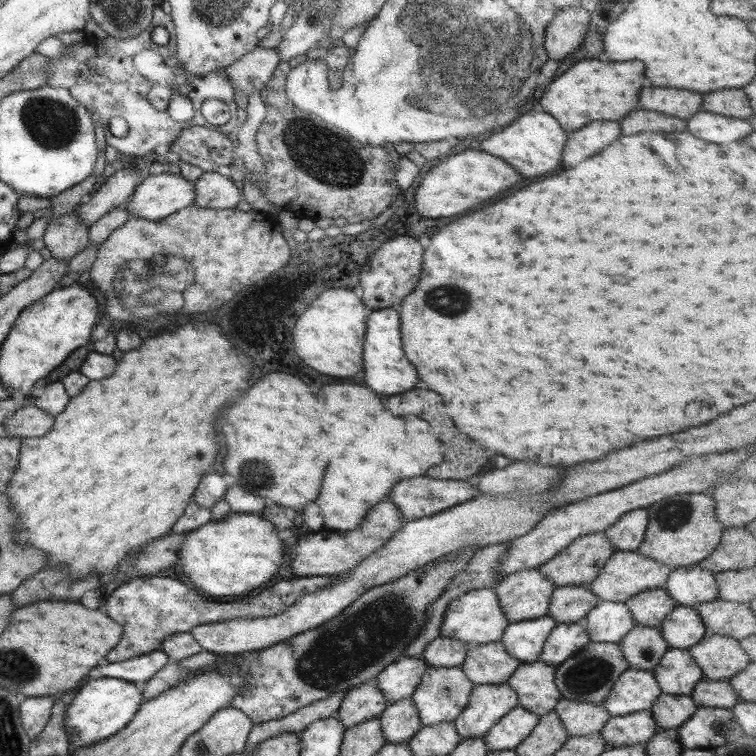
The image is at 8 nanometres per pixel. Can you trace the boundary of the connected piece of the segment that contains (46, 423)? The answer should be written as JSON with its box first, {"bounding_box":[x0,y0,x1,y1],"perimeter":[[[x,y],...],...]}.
{"bounding_box":[2,404,54,439],"perimeter":[[[33,404],[22,406],[17,412],[7,416],[2,423],[3,430],[12,437],[39,439],[51,429],[54,418],[45,415]]]}

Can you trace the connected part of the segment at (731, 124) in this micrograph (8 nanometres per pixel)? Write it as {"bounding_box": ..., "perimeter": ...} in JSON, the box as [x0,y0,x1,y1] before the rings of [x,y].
{"bounding_box":[687,112,753,144],"perimeter":[[[697,112],[687,120],[687,130],[705,142],[729,144],[753,132],[751,124],[740,118],[719,116],[709,112]]]}

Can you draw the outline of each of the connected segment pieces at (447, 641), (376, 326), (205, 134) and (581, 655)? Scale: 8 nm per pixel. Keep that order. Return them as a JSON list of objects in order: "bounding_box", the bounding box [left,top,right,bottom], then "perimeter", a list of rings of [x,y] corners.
[{"bounding_box":[419,637,466,667],"perimeter":[[[437,637],[427,643],[419,655],[427,666],[459,667],[465,658],[466,645],[455,638]]]},{"bounding_box":[363,308,417,394],"perimeter":[[[384,308],[371,310],[365,321],[365,337],[363,337],[363,382],[367,388],[371,388],[375,394],[399,394],[417,382],[415,370],[409,366],[409,362],[403,358],[401,342],[399,342],[399,316],[395,310]]]},{"bounding_box":[168,126,234,172],"perimeter":[[[191,126],[179,131],[179,137],[168,146],[177,160],[201,168],[203,172],[224,171],[234,160],[233,146],[227,135],[207,126]]]},{"bounding_box":[554,641,628,705],"perimeter":[[[589,641],[554,669],[554,684],[560,697],[579,703],[601,705],[615,679],[628,668],[617,643]]]}]

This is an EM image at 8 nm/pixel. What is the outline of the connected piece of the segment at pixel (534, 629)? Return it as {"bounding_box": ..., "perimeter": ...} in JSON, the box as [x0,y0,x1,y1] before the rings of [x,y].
{"bounding_box":[499,614,556,662],"perimeter":[[[548,614],[508,623],[499,641],[505,651],[519,662],[535,662],[541,654],[545,638],[555,625],[556,622]]]}

